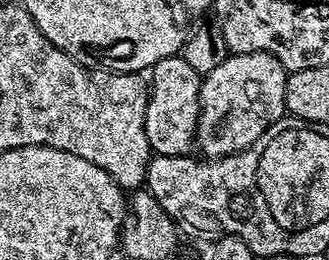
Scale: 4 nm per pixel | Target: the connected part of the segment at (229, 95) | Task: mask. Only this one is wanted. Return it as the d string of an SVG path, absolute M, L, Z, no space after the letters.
M264 51L257 53L245 53L244 55L228 54L225 61L221 61L221 65L217 65L217 69L213 69L213 73L202 76L199 85L199 124L195 130L195 138L197 140L197 147L206 158L220 159L222 155L236 155L239 151L243 151L247 147L253 145L253 141L257 141L257 137L261 137L261 133L265 133L265 129L269 129L269 125L273 125L281 118L284 118L287 111L287 102L285 101L285 85L287 84L287 76L289 72L283 68L281 61L277 61L275 55L270 55Z

